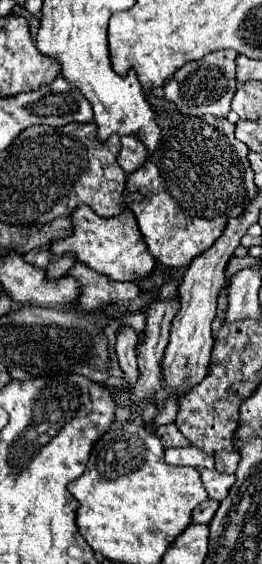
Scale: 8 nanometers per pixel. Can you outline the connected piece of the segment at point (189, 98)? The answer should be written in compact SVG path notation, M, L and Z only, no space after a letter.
M217 51L215 55L205 55L199 63L187 63L187 67L179 69L173 79L165 83L165 99L175 103L181 113L187 115L215 115L227 117L231 111L231 99L237 89L235 79L235 59L237 51Z

